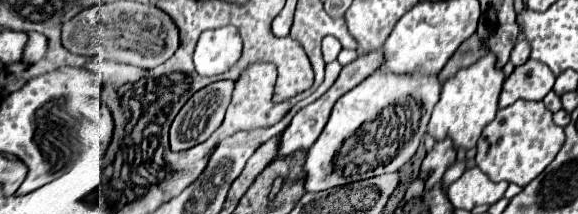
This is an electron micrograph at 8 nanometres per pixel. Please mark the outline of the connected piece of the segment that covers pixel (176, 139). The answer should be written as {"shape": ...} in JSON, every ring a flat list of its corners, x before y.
{"shape":[[215,81,203,89,199,89,185,105,183,109,177,113,173,125,171,125,171,149,173,151,183,151,183,149,189,149,193,145,199,145,203,143,205,139,209,139,209,135,221,125,223,117,225,117,225,111,231,103,231,95,233,95,233,89,235,89,235,81]]}

